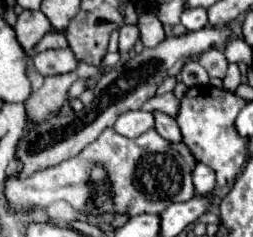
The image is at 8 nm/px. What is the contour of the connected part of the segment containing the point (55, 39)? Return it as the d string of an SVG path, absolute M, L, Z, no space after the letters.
M47 32L39 44L35 44L33 52L45 52L49 48L65 48L65 35L59 32Z

